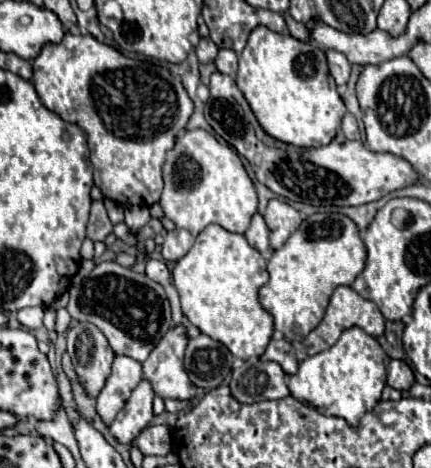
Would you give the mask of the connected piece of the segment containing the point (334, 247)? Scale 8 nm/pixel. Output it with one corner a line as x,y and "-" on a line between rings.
315,213
301,223
301,227
285,241
281,249
273,251
273,257
267,263
269,283
259,289
259,303
273,317
275,329
281,331
289,343
299,343
321,323
335,287
353,285
355,277
365,267
365,257
367,253
363,241
359,239
359,229
349,217
341,213

